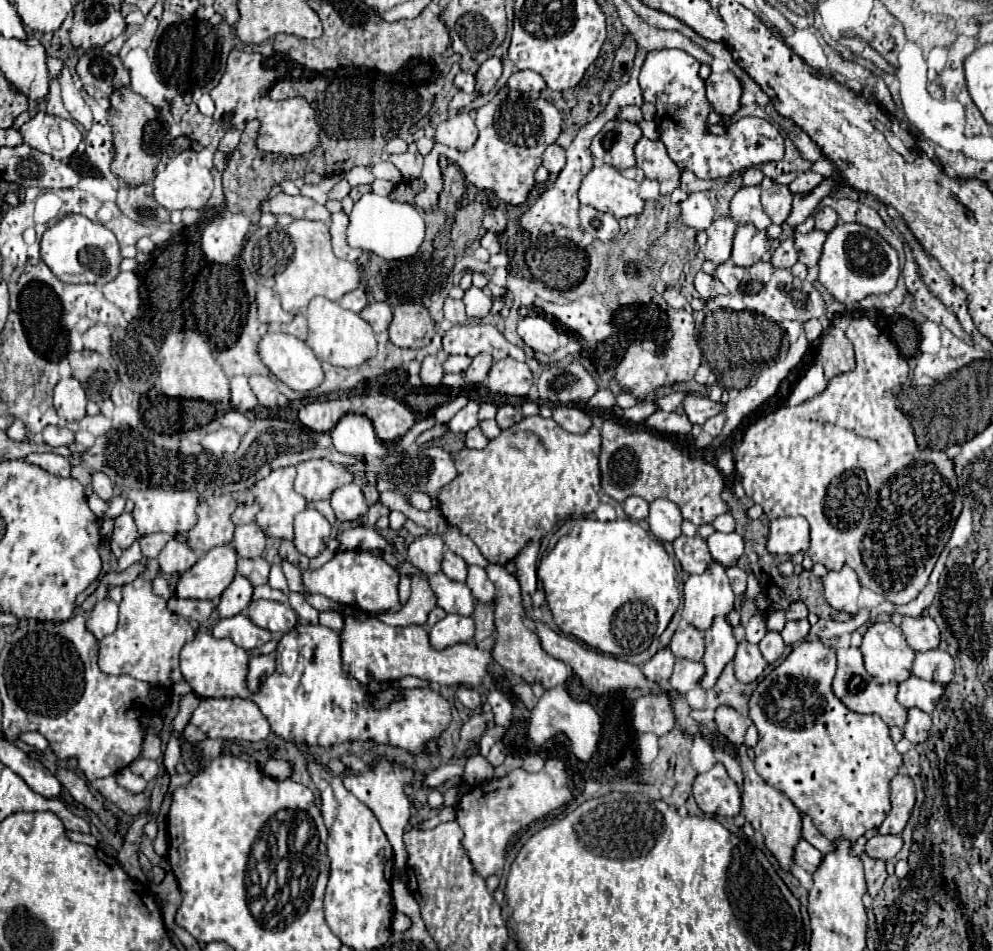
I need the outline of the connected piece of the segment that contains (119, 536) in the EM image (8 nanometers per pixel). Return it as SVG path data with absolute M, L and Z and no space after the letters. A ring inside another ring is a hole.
M123 512L115 518L115 528L113 528L113 540L125 550L133 544L133 540L137 538L137 528L133 522L133 516Z

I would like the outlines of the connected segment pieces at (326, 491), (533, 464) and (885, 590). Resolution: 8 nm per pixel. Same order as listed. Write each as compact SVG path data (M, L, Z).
M307 460L297 466L295 490L307 500L329 500L331 492L343 484L351 484L355 476L329 460Z
M541 416L523 418L523 420L517 422L515 426L503 430L497 438L489 440L487 448L483 448L483 450L463 448L461 452L457 452L457 454L453 456L455 466L457 466L457 470L459 470L459 476L441 490L441 494L439 494L439 502L441 502L441 504L439 504L439 510L441 510L441 514L445 516L445 520L447 520L449 524L457 526L463 534L467 534L467 536L477 544L477 548L479 548L481 554L487 558L487 562L505 566L509 560L513 560L513 558L517 556L517 552L525 546L527 540L539 540L539 538L543 538L559 520L565 520L565 518L571 518L571 516L587 516L587 514L595 512L595 508L599 506L599 496L597 496L597 492L599 492L599 448L601 448L601 432L599 432L597 426L591 426L591 428L589 428L587 432L583 432L583 434L571 434L571 432L559 428L557 424L549 424L547 418L541 418Z
M855 318L847 326L847 338L855 346L855 358L857 358L855 368L851 372L843 372L843 374L831 378L827 388L821 394L805 400L803 404L777 408L775 412L771 412L751 423L747 427L742 440L733 447L735 470L741 476L741 484L743 484L745 494L749 498L753 498L753 502L759 504L765 510L769 520L781 518L781 516L803 516L803 518L807 518L807 522L811 526L809 556L811 556L813 562L823 564L827 570L839 570L843 564L849 564L857 572L861 586L883 594L893 604L907 604L927 586L929 574L931 574L941 550L945 548L947 540L951 538L951 532L955 528L955 520L959 518L959 512L963 510L961 494L957 494L957 476L955 476L955 470L953 470L955 462L953 462L953 458L947 456L945 450L919 448L919 444L917 444L917 440L911 432L907 416L897 410L893 388L907 381L909 362L907 362L907 358L903 358L899 354L897 346L893 344L888 335L885 336L869 318Z

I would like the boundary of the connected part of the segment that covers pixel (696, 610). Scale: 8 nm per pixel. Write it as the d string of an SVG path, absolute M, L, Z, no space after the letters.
M711 562L703 574L691 574L683 596L683 618L699 630L707 630L715 616L727 616L735 602L725 568L717 562Z

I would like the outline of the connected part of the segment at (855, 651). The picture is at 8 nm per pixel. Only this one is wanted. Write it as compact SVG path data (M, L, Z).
M837 648L837 674L833 680L833 692L849 710L859 714L879 714L887 726L903 728L907 722L907 710L897 702L897 684L877 684L865 670L859 648Z

